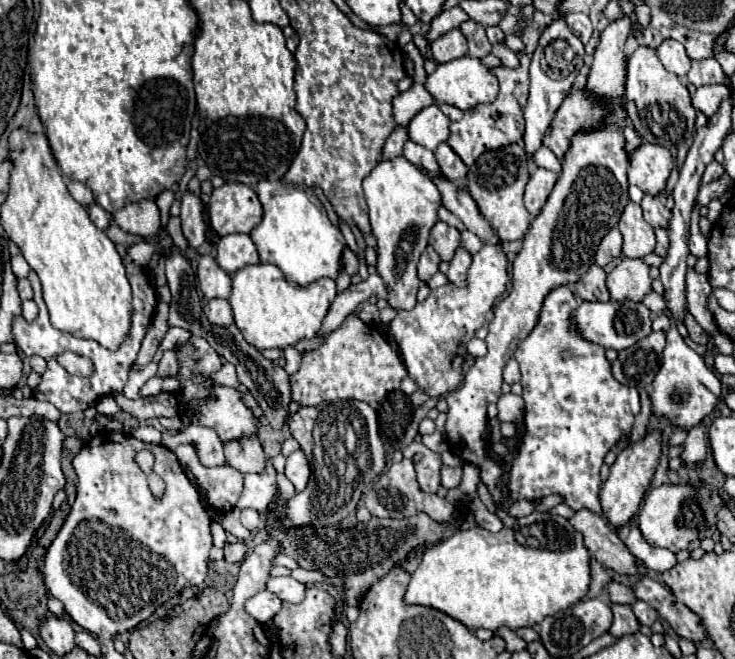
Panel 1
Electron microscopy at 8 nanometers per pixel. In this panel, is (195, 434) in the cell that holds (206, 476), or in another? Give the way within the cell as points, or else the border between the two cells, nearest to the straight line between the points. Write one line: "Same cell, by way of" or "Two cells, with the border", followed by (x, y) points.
Two cells, with the border (173, 450), (180, 444), (191, 444), (195, 447), (195, 451), (197, 451), (197, 455), (205, 467), (220, 467), (226, 462)

